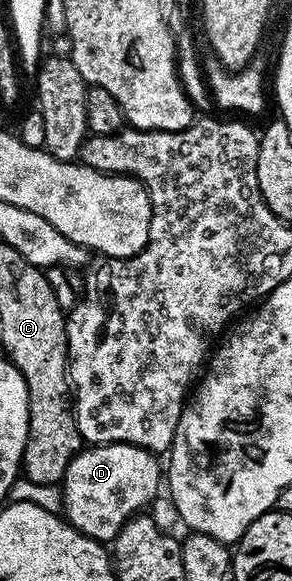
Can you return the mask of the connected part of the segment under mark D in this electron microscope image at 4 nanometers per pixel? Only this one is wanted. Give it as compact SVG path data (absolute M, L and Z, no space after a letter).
M103 443L86 446L67 465L67 473L60 484L63 500L64 518L78 531L87 537L105 545L123 529L123 525L134 515L144 512L145 507L157 495L157 490L163 487L163 467L157 464L158 456L151 451L145 451L130 443Z

